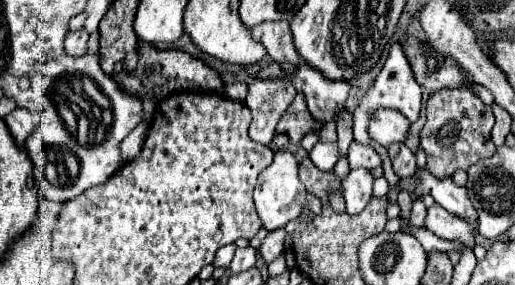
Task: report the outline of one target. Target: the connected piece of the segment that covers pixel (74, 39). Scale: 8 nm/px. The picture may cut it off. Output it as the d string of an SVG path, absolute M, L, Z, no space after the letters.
M85 29L67 33L67 37L65 37L65 51L67 51L71 57L81 57L81 55L85 55L85 53L87 53L87 39L89 39L89 33L87 33Z

